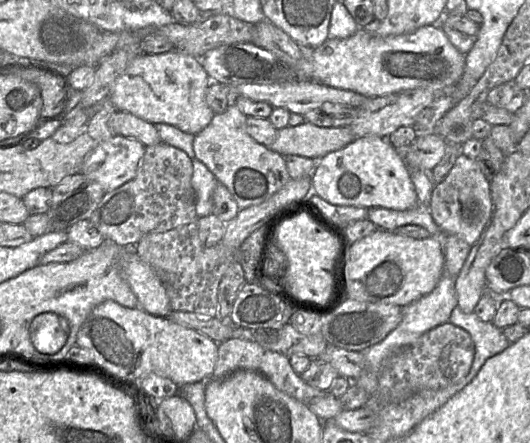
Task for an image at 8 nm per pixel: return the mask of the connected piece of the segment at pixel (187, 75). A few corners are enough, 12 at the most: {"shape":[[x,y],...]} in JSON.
{"shape":[[140,54],[109,97],[116,110],[193,135],[215,116],[201,60]]}

